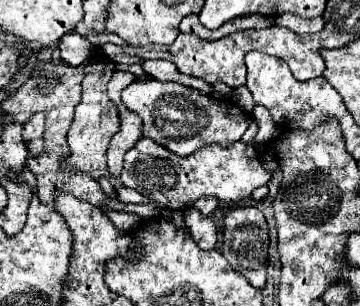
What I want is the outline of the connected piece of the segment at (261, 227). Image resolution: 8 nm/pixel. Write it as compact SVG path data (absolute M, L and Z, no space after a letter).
M235 208L225 216L225 234L223 234L223 256L229 264L241 272L251 286L263 288L267 274L267 248L269 248L269 226L259 208Z

